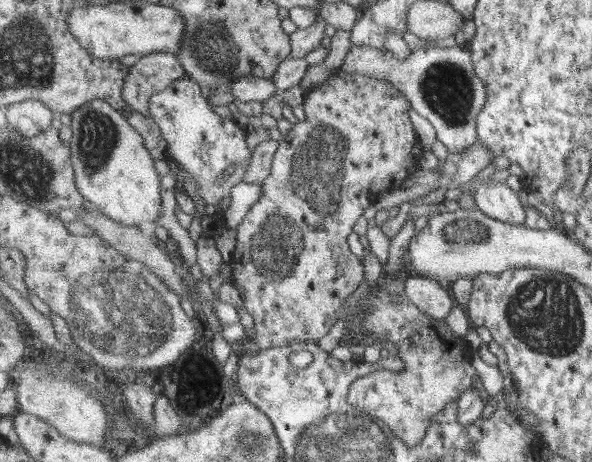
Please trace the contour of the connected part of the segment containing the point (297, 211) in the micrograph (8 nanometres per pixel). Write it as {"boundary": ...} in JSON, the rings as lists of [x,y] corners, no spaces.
{"boundary":[[[347,73],[345,76],[329,78],[308,90],[303,106],[306,115],[304,121],[292,126],[288,135],[280,141],[280,150],[275,154],[271,175],[261,184],[264,196],[236,229],[237,244],[233,260],[229,264],[233,270],[231,282],[240,293],[245,310],[254,320],[254,330],[248,333],[248,341],[250,341],[248,350],[265,350],[283,345],[316,342],[329,334],[329,330],[338,320],[337,314],[339,314],[339,308],[343,306],[343,300],[359,288],[365,274],[361,260],[351,252],[347,244],[347,236],[353,232],[353,226],[361,216],[363,217],[363,212],[369,205],[373,204],[382,193],[402,185],[419,168],[419,160],[423,157],[423,146],[415,134],[411,114],[409,114],[413,107],[411,101],[389,81],[361,73]]]}

